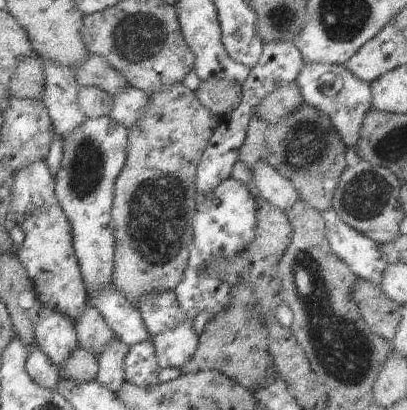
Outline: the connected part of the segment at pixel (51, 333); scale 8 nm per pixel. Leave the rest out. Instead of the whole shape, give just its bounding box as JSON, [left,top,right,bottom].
[34,307,79,381]

